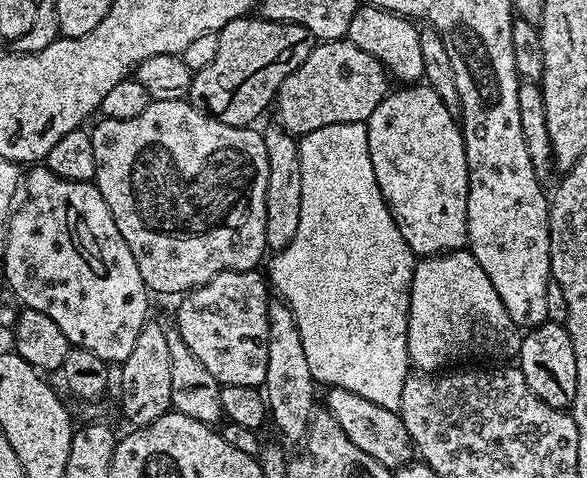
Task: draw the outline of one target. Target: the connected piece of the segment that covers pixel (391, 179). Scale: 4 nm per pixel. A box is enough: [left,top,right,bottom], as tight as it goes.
[365,82,469,258]

